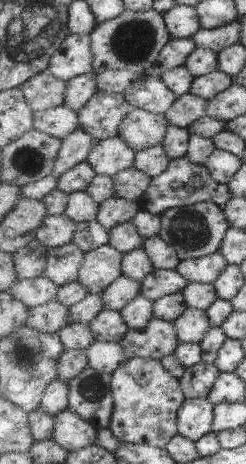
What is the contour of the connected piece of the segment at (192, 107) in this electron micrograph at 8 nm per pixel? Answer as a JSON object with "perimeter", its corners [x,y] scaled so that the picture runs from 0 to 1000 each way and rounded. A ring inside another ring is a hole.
{"perimeter":[[[776,198],[752,207],[728,209],[695,237],[671,246],[695,267],[736,276],[776,276],[793,263],[841,248],[841,235],[854,233],[854,218],[801,207]]]}

